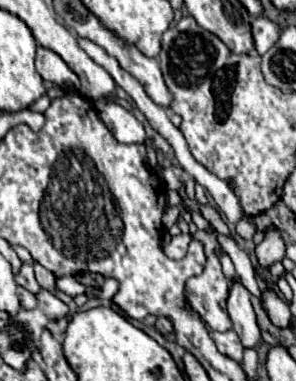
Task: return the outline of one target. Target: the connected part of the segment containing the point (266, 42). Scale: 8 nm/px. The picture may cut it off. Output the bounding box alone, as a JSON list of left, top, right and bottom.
[252,17,280,55]

